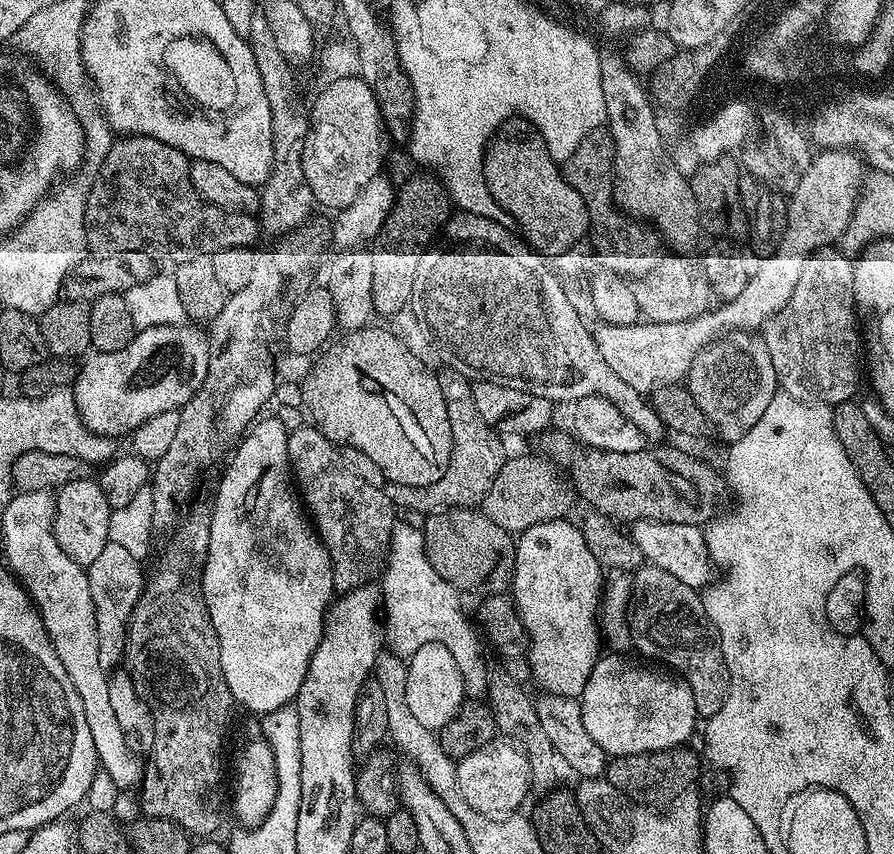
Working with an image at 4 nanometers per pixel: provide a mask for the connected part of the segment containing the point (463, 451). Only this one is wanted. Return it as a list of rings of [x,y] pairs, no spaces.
[[[454,369],[452,373],[440,379],[444,380],[444,390],[446,390],[444,399],[448,399],[446,406],[450,406],[447,416],[452,416],[454,431],[451,432],[451,436],[456,436],[456,441],[451,444],[447,472],[438,482],[431,483],[428,487],[402,486],[391,482],[385,485],[385,492],[393,507],[402,512],[408,510],[422,514],[421,516],[429,516],[435,512],[444,512],[446,509],[481,505],[486,494],[489,493],[490,486],[493,485],[490,478],[497,477],[501,470],[498,464],[504,464],[506,459],[506,448],[498,448],[498,445],[503,443],[503,439],[494,440],[488,432],[480,430],[470,418],[472,406],[466,400],[471,400],[473,396],[468,396],[468,392],[472,389],[468,377]]]

